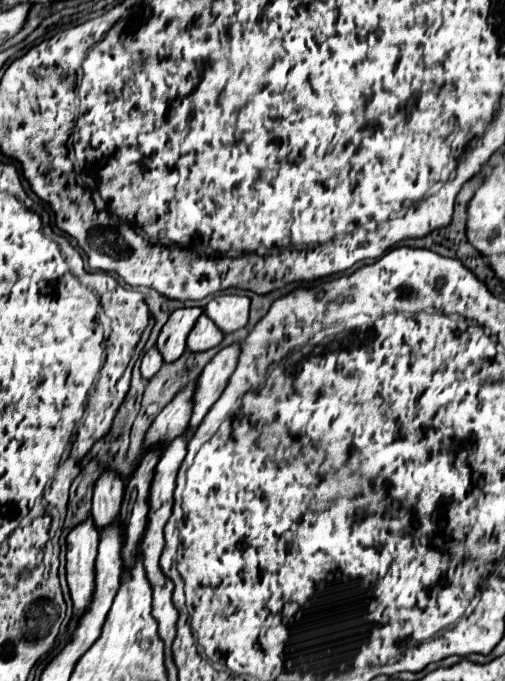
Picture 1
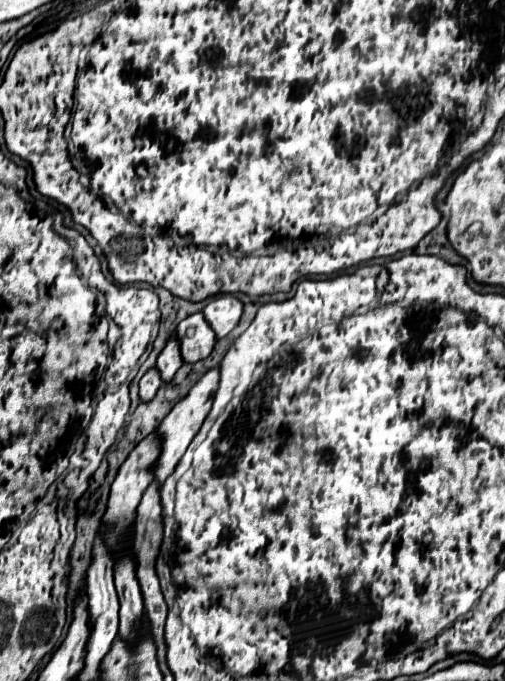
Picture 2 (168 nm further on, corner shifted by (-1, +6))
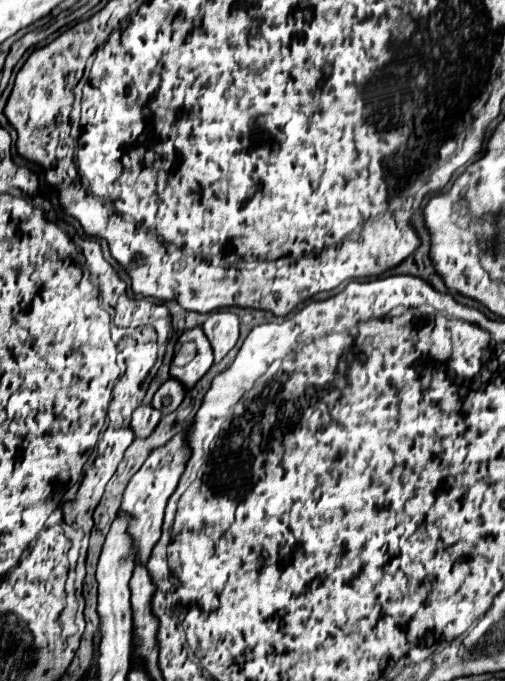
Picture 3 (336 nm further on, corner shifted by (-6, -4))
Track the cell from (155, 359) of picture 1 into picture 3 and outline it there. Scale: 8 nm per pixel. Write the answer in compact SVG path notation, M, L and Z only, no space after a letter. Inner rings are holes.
M152 406L136 408L134 414L132 414L132 430L134 430L134 436L138 436L138 438L150 436L150 432L158 424L160 416L162 416L160 410L154 410Z

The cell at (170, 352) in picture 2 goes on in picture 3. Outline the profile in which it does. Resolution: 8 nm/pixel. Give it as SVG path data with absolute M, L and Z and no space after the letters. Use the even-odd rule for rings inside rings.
M168 378L156 390L154 400L152 400L152 406L158 408L162 414L170 414L170 412L174 412L180 406L184 394L186 394L186 388L182 386L182 382L176 380L176 378Z

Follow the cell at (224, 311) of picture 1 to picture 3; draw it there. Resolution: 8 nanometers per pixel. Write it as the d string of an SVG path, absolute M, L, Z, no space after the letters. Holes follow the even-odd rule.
M214 312L206 318L202 330L212 344L214 360L220 362L238 342L238 316L232 312Z

